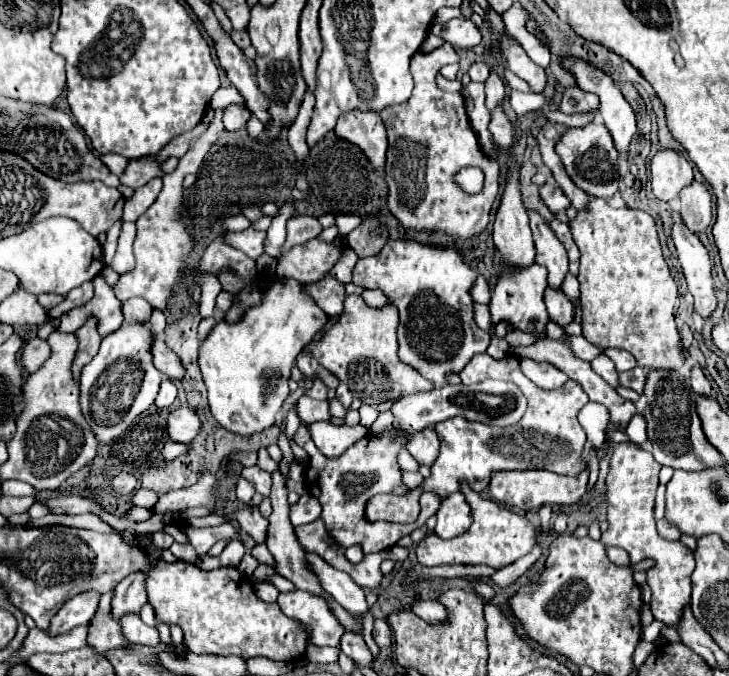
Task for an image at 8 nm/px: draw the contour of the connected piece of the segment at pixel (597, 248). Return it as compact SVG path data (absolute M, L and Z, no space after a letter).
M591 199L587 211L569 221L573 239L581 251L580 302L583 337L593 345L629 351L639 367L677 371L685 363L675 325L677 285L663 259L655 221L649 213L609 207L603 199Z

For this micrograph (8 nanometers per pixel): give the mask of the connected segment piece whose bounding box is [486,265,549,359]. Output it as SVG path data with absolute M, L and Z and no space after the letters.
M533 265L527 267L523 271L517 269L503 269L501 277L497 279L497 285L493 289L493 297L489 303L489 311L493 317L493 325L491 325L490 335L491 343L486 352L495 359L502 359L508 354L509 345L504 339L495 336L495 326L499 321L511 321L517 329L531 333L531 335L539 335L545 333L545 325L549 323L549 315L543 303L543 293L547 287L547 271L543 271L543 267Z

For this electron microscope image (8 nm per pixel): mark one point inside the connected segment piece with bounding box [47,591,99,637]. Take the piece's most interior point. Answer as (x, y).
(77, 611)

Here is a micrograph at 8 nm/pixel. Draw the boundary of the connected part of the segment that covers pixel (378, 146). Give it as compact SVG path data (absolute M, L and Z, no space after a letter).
M353 109L347 115L339 117L335 131L341 139L347 139L349 143L361 147L363 153L369 157L371 165L377 171L383 171L387 135L385 135L385 125L377 111Z

